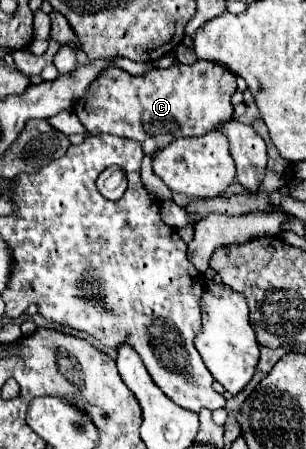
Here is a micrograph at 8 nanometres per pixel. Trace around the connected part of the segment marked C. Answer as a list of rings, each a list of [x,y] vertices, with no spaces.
[[[198,60],[192,66],[174,64],[164,70],[150,70],[144,76],[130,76],[120,68],[106,68],[90,84],[84,98],[76,102],[76,116],[90,134],[116,134],[142,144],[144,154],[158,152],[176,138],[202,136],[216,124],[232,120],[230,104],[236,92],[236,78],[216,62]]]

